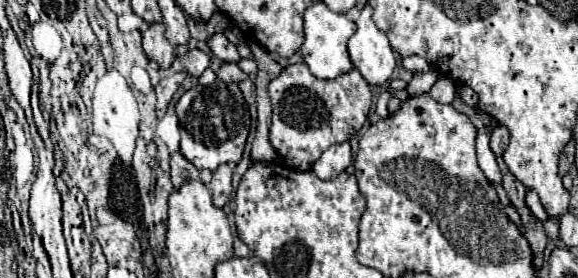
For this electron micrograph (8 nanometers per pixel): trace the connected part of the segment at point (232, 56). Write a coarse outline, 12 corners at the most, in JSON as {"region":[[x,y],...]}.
{"region":[[223,34],[207,38],[213,56],[223,62],[239,62],[235,44]]}

